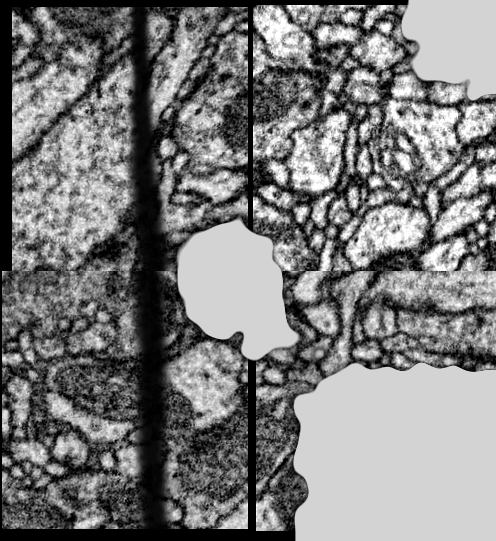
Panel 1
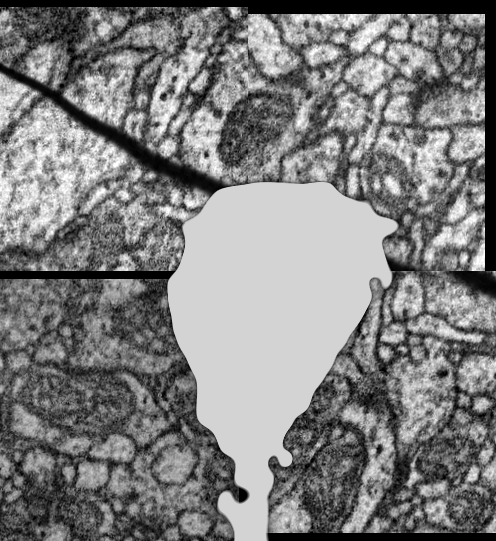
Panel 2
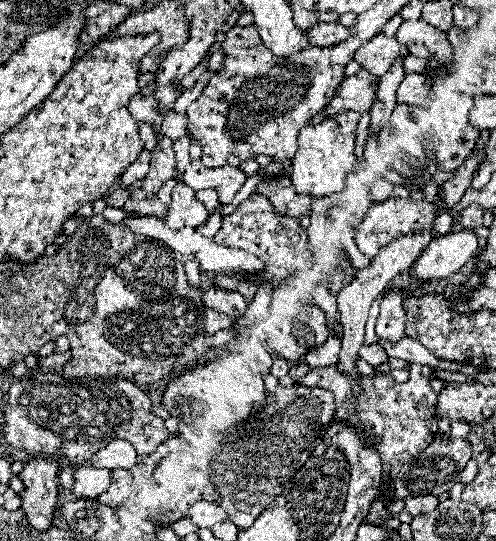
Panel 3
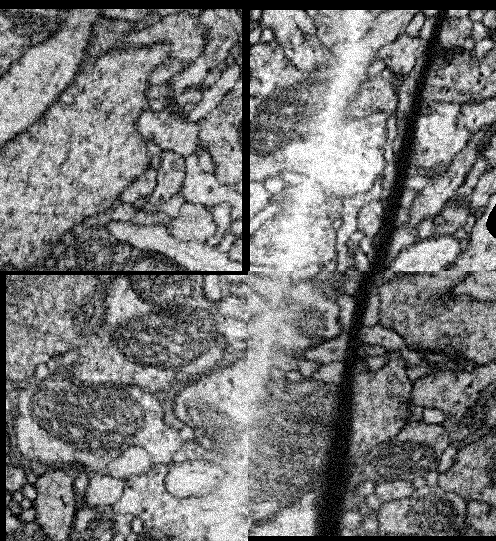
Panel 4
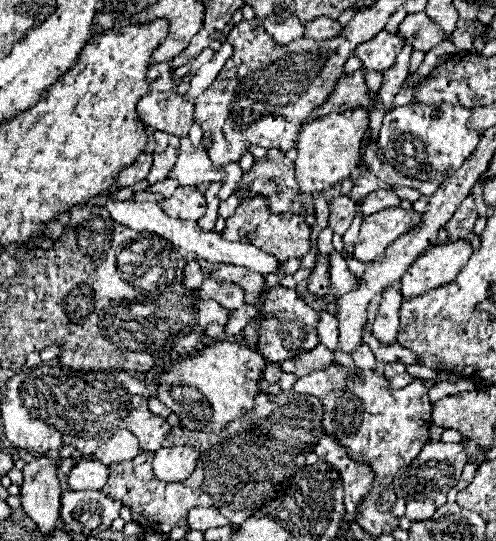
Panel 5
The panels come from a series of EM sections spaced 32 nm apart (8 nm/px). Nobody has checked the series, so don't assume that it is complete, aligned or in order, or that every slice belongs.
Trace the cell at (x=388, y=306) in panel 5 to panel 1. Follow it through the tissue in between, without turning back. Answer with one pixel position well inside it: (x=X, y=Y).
(x=380, y=321)

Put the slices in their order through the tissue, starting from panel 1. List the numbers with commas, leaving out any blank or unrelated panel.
1, 2, 3, 4, 5

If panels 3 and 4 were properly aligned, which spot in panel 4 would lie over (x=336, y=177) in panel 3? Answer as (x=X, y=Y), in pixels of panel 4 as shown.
(x=367, y=176)

